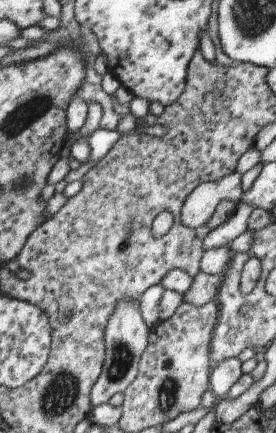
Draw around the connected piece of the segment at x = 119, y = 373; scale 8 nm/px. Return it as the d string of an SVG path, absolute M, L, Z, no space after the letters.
M121 300L119 306L111 318L105 322L103 330L103 340L105 340L105 360L103 360L103 370L96 382L89 390L89 402L91 406L106 404L113 394L122 393L131 384L137 374L137 366L145 346L147 346L147 334L150 328L143 322L138 300Z

